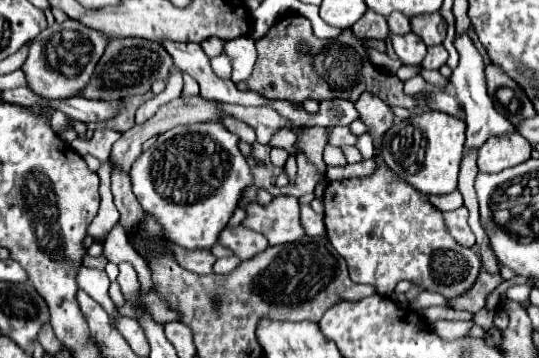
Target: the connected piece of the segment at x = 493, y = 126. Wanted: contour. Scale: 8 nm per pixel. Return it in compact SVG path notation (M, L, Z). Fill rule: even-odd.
M460 35L460 37L454 39L454 47L456 47L458 53L460 53L460 63L458 63L458 67L452 71L450 83L454 85L456 99L458 99L458 103L462 105L464 121L466 121L466 125L468 125L468 129L466 129L466 143L464 143L464 157L466 157L466 153L478 151L480 145L484 145L490 137L514 131L514 125L512 125L510 121L506 121L506 117L502 117L502 115L494 109L494 105L492 105L492 101L490 101L488 93L486 93L484 63L482 63L482 57L480 57L480 53L476 51L472 39L470 39L468 35Z

